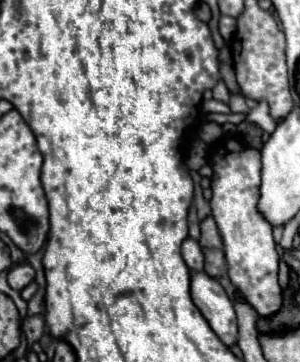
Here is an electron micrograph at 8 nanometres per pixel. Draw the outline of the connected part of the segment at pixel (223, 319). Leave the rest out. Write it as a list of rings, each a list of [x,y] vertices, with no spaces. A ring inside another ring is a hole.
[[[192,272],[190,292],[196,308],[208,320],[214,334],[226,346],[234,346],[238,338],[236,314],[234,314],[232,300],[226,296],[224,288],[206,272]]]

